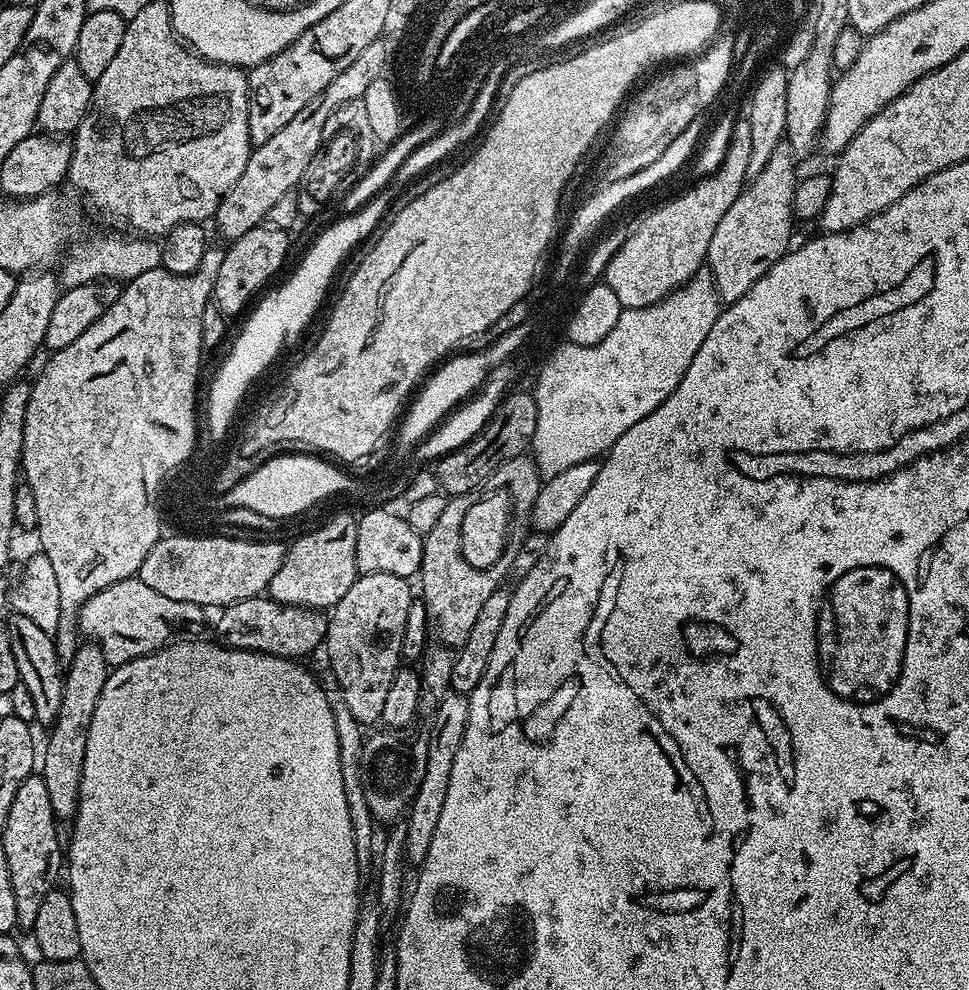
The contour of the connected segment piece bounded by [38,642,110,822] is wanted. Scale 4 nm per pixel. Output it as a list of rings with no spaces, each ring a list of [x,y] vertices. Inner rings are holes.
[[[91,642],[81,643],[74,654],[74,662],[66,666],[64,672],[64,693],[62,706],[55,724],[51,725],[48,745],[43,745],[42,759],[38,764],[38,774],[46,782],[50,793],[50,806],[57,821],[71,822],[76,819],[80,801],[82,782],[82,762],[86,758],[86,734],[90,734],[90,718],[94,718],[94,706],[98,706],[98,694],[106,686],[110,666],[98,645]]]

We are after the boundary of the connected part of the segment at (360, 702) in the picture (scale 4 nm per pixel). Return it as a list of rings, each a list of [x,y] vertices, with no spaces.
[[[365,572],[357,575],[354,586],[342,594],[327,617],[326,649],[336,684],[340,687],[339,695],[362,726],[380,720],[386,694],[402,664],[402,634],[406,630],[406,614],[410,614],[414,599],[408,584],[411,583],[398,574]]]

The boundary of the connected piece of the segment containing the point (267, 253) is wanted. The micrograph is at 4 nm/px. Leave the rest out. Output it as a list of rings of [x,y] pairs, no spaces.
[[[261,226],[242,234],[242,238],[227,245],[222,267],[218,269],[218,278],[212,287],[212,300],[225,317],[232,318],[240,311],[243,313],[253,303],[257,293],[265,287],[263,284],[283,266],[284,259],[288,256],[288,236],[289,233],[283,228]]]

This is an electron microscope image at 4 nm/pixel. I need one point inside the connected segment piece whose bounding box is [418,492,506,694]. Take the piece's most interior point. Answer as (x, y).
(454, 593)

